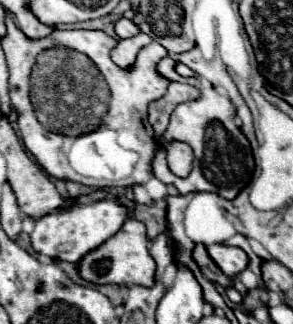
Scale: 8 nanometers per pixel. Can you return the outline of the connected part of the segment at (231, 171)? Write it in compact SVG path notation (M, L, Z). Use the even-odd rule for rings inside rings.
M162 58L156 64L158 74L164 74L164 78L168 78L170 82L184 82L184 84L192 84L198 90L202 90L202 98L200 100L192 100L192 102L184 102L178 104L174 108L174 112L170 114L170 122L166 132L162 134L162 144L160 150L154 156L152 162L152 172L154 176L162 182L162 184L172 184L178 188L180 194L190 194L190 192L214 192L220 194L222 198L236 198L238 192L248 186L254 178L254 158L252 158L252 150L250 144L246 140L246 136L242 134L242 130L234 124L236 118L236 108L230 102L228 96L218 94L214 90L214 86L210 86L208 82L204 82L202 78L182 78L174 72L174 60L172 58ZM170 142L186 142L192 150L194 150L194 168L190 172L190 176L186 178L178 178L168 170L166 164L166 146Z

